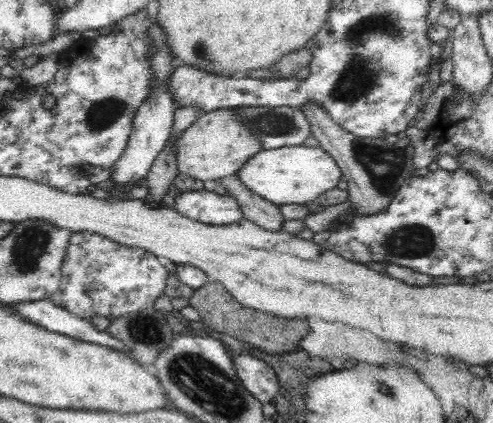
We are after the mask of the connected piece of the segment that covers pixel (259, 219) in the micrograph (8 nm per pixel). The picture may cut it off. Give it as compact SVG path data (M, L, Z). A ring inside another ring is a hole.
M235 175L224 178L224 182L229 195L239 202L245 219L267 231L282 231L282 225L287 220L283 217L280 206L252 194L243 184L239 184L239 178L235 178Z

